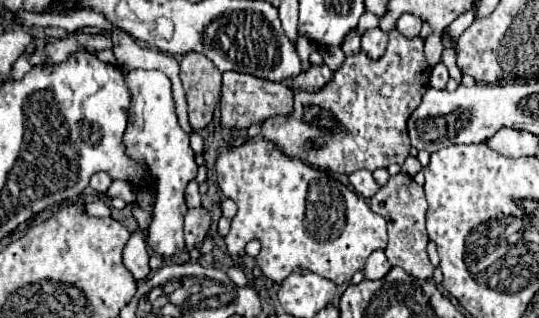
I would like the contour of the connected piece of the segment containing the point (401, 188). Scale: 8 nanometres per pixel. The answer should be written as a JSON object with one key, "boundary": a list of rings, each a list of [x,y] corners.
{"boundary":[[[395,174],[389,178],[385,186],[379,188],[379,192],[371,198],[371,210],[381,214],[387,220],[387,232],[389,232],[389,244],[385,248],[387,260],[391,266],[403,268],[413,278],[429,280],[433,276],[433,266],[427,256],[427,230],[425,230],[425,194],[423,188],[409,176],[409,174]]]}

